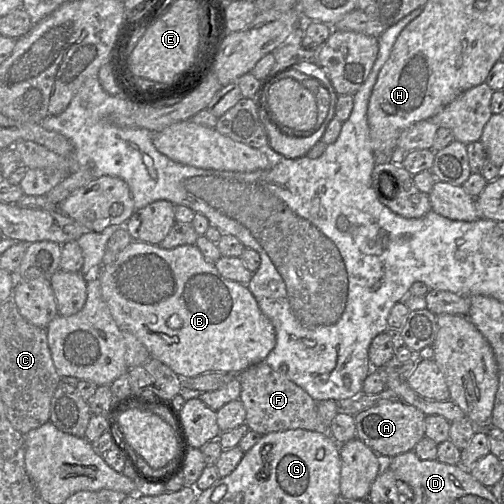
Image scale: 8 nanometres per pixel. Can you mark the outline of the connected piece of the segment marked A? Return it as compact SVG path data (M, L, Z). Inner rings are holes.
M403 401L385 402L355 415L356 437L374 450L383 460L413 451L425 437L426 415Z

